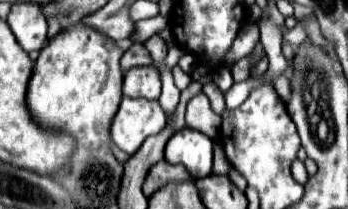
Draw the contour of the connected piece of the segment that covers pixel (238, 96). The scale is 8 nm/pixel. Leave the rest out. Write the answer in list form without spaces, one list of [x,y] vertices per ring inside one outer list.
[[[249,77],[249,79],[241,81],[241,83],[233,83],[233,87],[225,93],[227,109],[235,109],[235,107],[239,107],[239,105],[249,97],[251,89],[255,89],[257,85],[259,85],[259,81],[253,79],[253,77]]]

